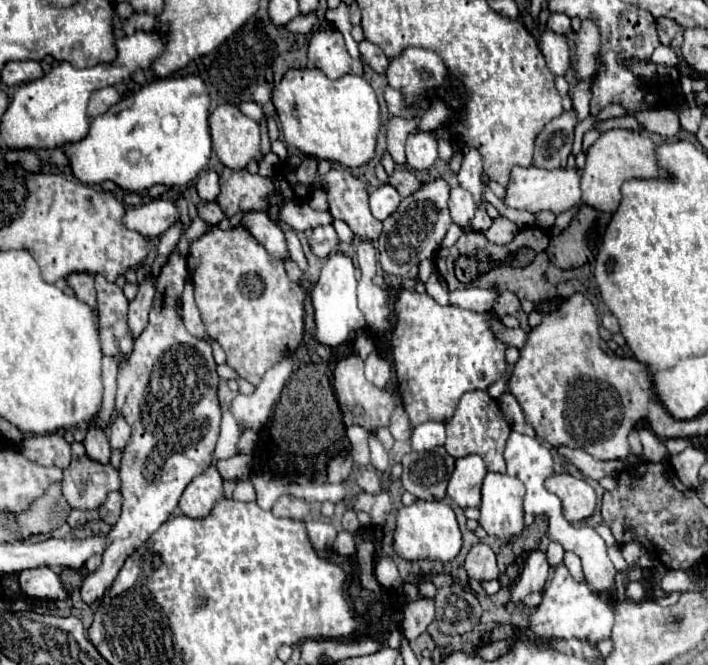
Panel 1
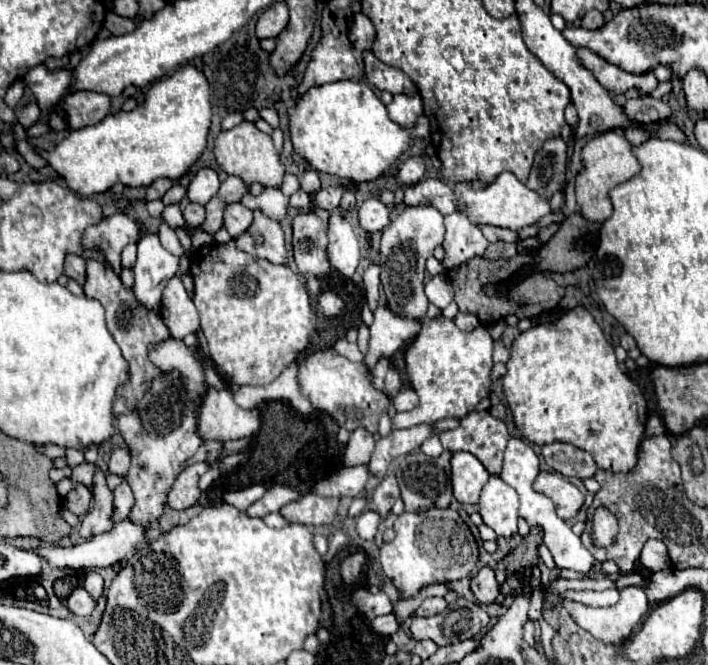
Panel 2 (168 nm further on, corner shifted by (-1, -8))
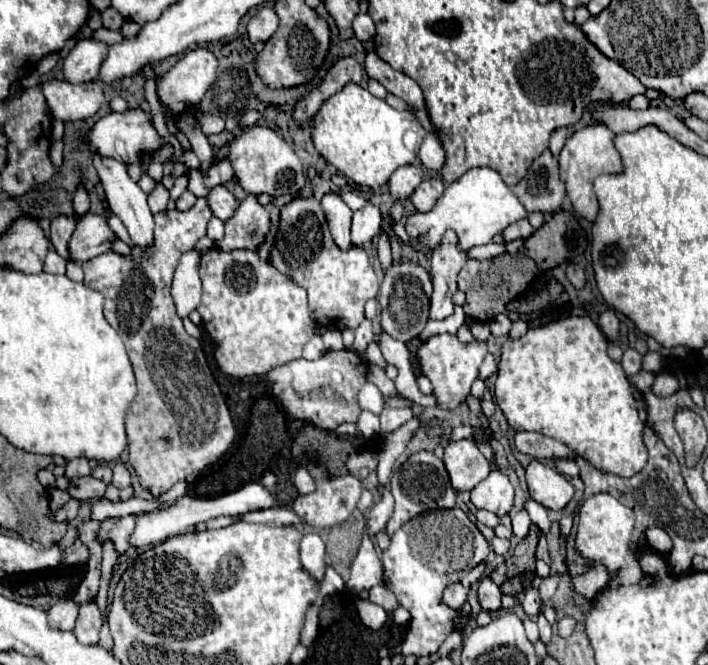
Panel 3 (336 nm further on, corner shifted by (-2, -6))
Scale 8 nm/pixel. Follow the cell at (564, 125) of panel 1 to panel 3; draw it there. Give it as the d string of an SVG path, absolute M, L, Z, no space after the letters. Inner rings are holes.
M547 148L527 170L525 178L513 186L515 196L529 212L553 214L565 198L565 184L559 178L557 158Z

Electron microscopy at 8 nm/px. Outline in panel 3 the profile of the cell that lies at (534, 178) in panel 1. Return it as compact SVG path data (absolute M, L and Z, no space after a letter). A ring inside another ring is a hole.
M471 168L461 178L451 182L443 194L443 198L435 204L431 212L413 212L407 220L407 234L413 240L419 240L431 248L439 244L439 238L447 228L453 228L459 234L459 242L463 246L473 248L479 244L489 244L497 234L501 234L509 224L527 218L527 210L521 200L513 194L513 190L503 182L501 174L493 168Z

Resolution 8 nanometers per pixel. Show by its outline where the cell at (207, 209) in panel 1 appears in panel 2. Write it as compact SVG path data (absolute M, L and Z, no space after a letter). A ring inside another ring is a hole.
M190 202L186 208L184 208L184 220L188 226L198 226L204 222L204 208L200 204L194 204Z

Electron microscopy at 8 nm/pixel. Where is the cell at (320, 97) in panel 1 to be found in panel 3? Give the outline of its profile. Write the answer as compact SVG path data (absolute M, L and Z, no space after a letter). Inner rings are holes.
M349 82L341 92L327 98L311 122L311 140L317 152L355 184L369 188L387 184L399 166L413 162L419 150L405 142L407 134L413 134L413 144L421 146L427 130L411 112L391 108L385 100L375 98L355 82Z

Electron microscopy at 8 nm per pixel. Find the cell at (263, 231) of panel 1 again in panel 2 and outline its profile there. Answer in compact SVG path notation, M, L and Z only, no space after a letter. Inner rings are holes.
M240 202L238 204L228 204L224 212L224 226L230 232L232 238L240 236L252 222L252 210L244 208Z

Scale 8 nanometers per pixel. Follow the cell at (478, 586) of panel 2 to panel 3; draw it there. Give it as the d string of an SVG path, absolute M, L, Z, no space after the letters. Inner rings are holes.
M489 576L479 580L477 596L479 596L479 604L483 606L483 610L497 612L501 608L501 590Z

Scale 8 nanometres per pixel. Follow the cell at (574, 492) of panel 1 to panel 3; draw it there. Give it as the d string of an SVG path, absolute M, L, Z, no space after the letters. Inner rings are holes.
M533 460L527 466L529 496L549 510L563 510L575 494L573 484L555 470L555 466Z

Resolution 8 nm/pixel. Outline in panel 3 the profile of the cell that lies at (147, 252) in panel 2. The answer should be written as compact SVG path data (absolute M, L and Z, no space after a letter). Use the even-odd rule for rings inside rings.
M93 156L93 164L95 164L95 168L99 172L99 178L101 178L101 184L105 188L109 208L115 216L121 218L121 222L125 224L125 228L131 234L133 244L141 246L141 248L151 248L153 246L155 222L153 222L153 214L151 214L149 204L147 204L147 194L127 176L127 166L125 164L109 160L109 158L101 158L101 156Z

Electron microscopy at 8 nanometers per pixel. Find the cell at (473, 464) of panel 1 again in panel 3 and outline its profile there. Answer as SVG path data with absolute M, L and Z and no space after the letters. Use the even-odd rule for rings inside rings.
M471 438L449 442L445 446L443 462L449 472L451 484L457 492L473 490L491 472L489 462L485 460L485 456L479 452L477 444Z

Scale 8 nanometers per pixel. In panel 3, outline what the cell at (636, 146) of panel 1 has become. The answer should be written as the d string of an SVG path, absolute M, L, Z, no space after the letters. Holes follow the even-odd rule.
M587 126L583 130L577 130L571 138L567 138L559 154L559 170L567 186L567 196L571 198L575 212L579 212L589 222L593 222L599 214L599 202L593 192L593 180L601 174L621 174L623 172L621 154L615 148L613 138L615 134L607 126Z

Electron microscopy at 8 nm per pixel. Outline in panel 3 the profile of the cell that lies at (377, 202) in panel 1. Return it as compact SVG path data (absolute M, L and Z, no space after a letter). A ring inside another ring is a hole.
M367 202L361 210L353 214L353 228L351 228L351 240L353 244L365 244L371 242L375 236L379 236L379 224L381 224L381 212L375 204Z

